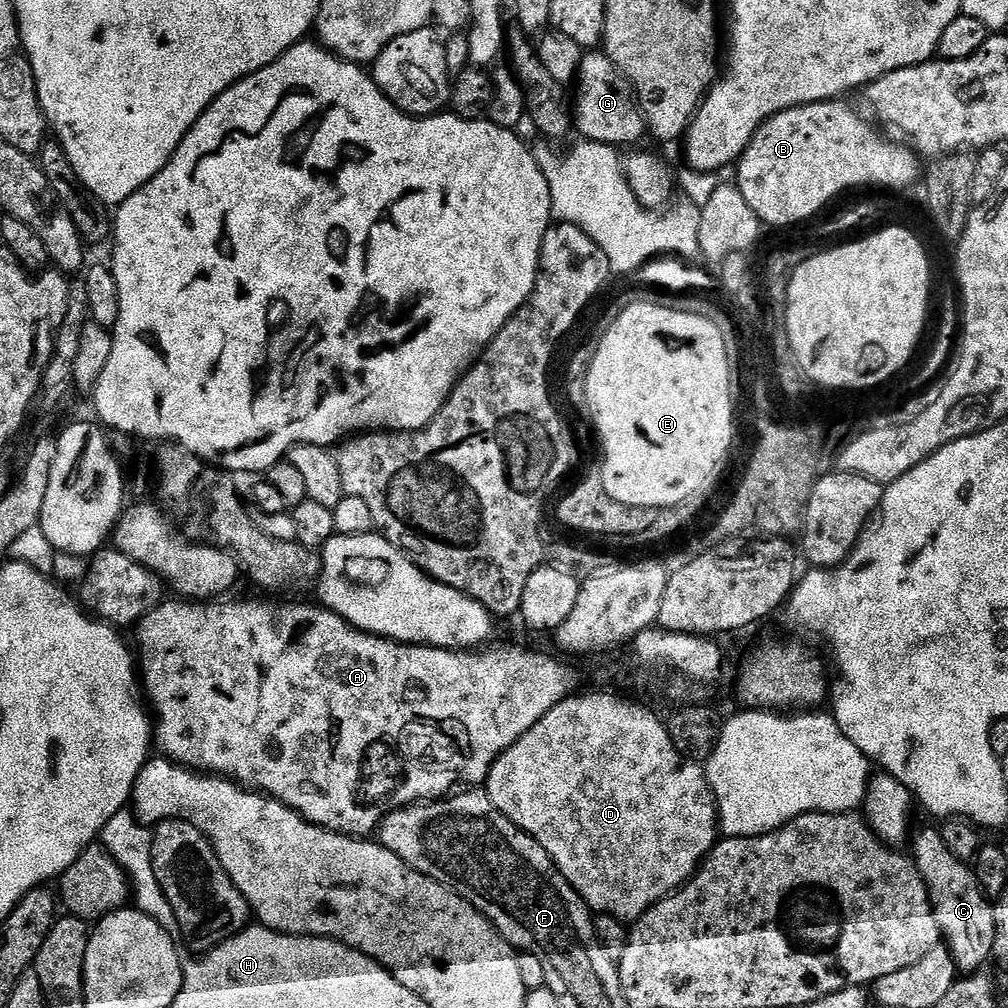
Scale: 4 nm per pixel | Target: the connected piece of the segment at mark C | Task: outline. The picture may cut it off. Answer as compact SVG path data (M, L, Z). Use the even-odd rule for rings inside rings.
M939 827L924 828L913 835L911 859L920 871L921 878L928 883L932 909L936 911L943 943L948 945L956 960L956 969L961 975L972 975L981 971L992 958L995 914L993 903L982 891L976 873L965 861L954 858L942 842Z

